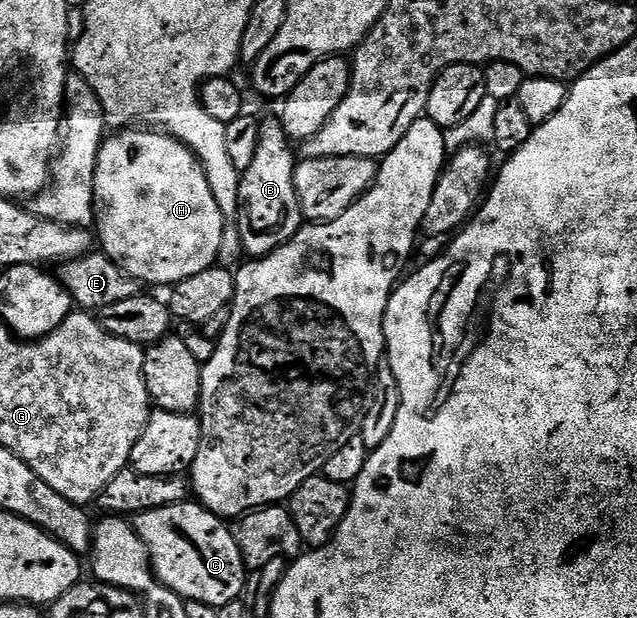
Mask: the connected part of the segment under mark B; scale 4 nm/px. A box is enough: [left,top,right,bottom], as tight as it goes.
[239,118,305,257]

